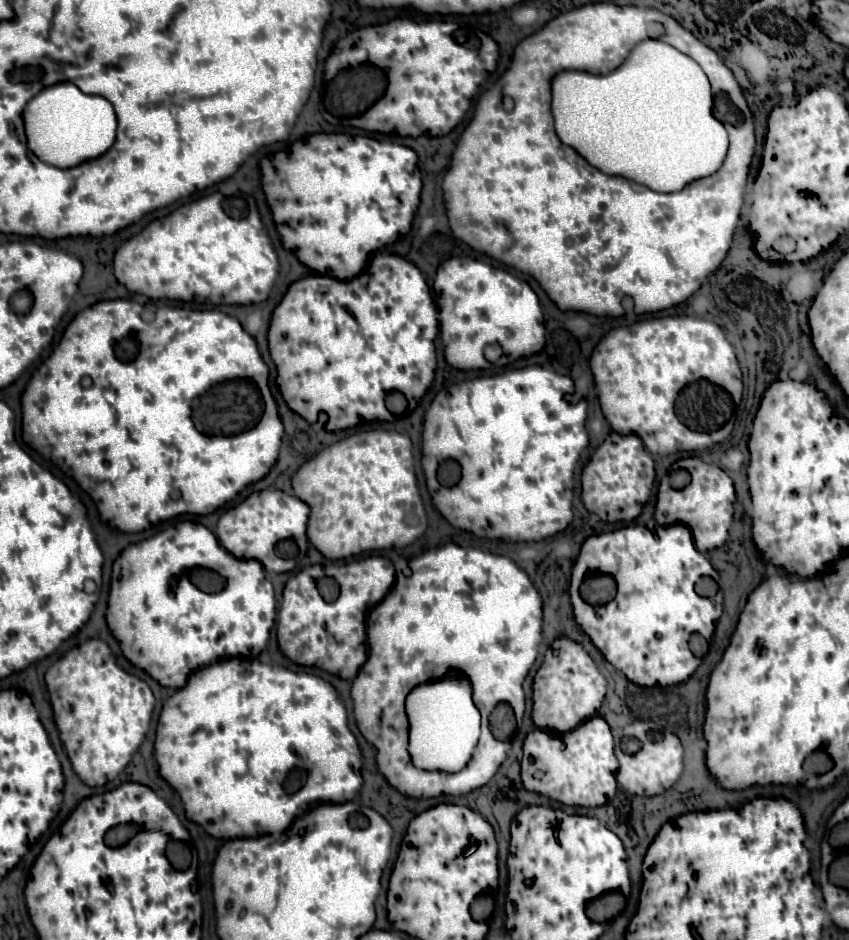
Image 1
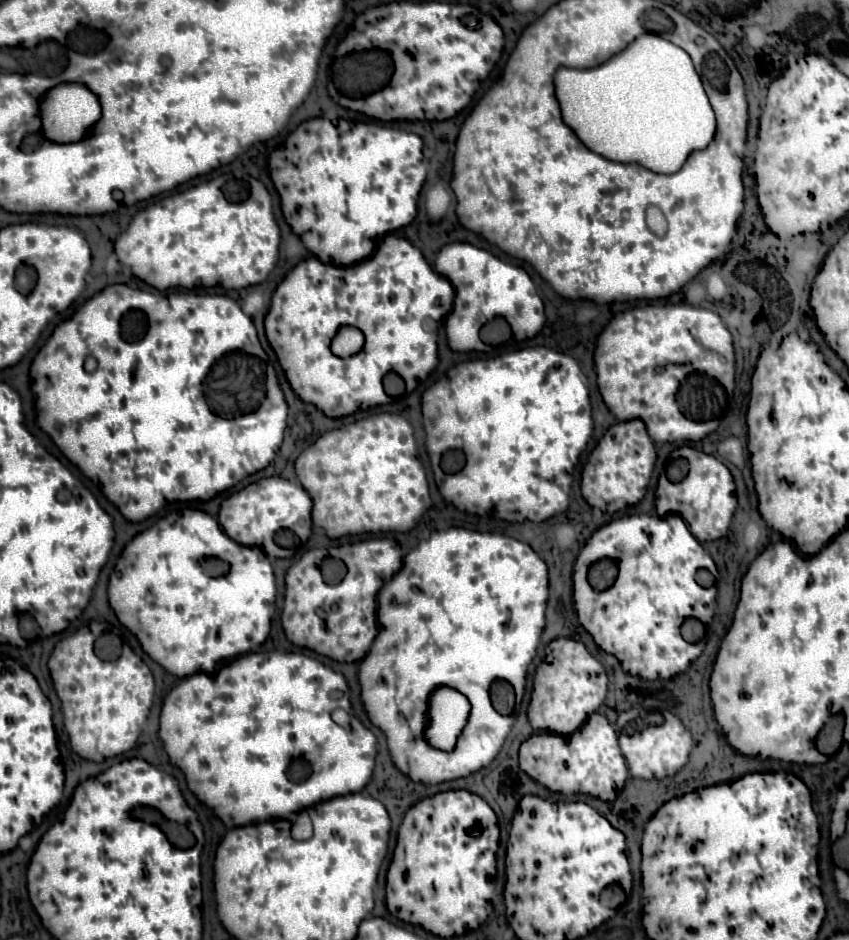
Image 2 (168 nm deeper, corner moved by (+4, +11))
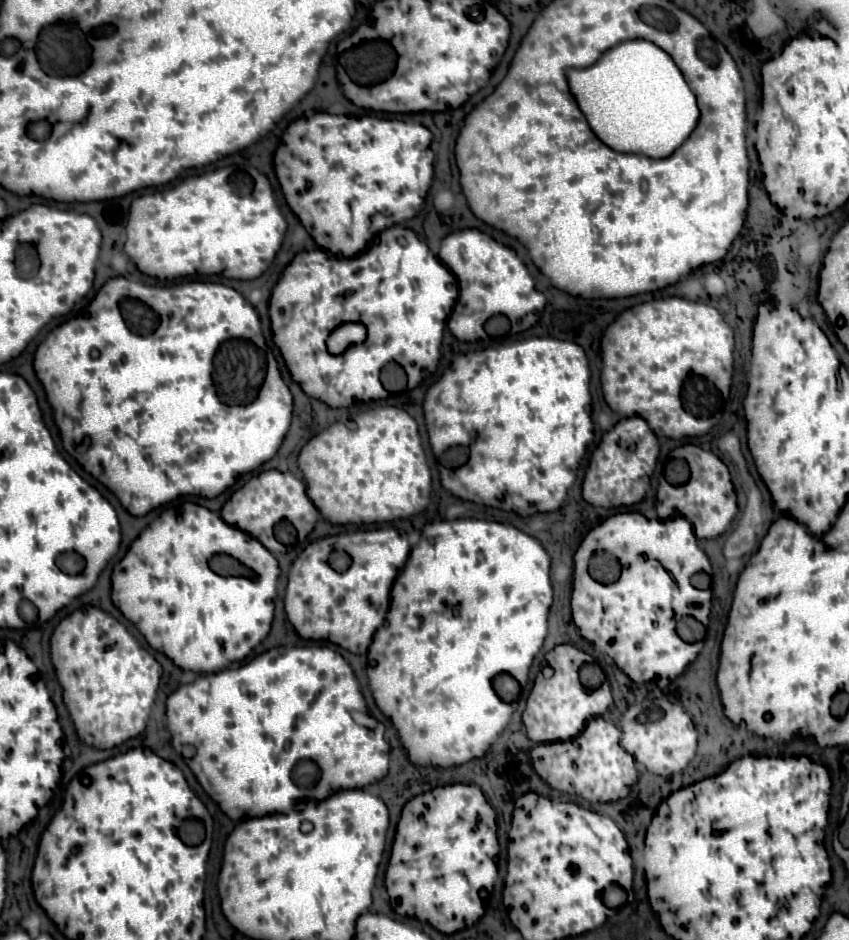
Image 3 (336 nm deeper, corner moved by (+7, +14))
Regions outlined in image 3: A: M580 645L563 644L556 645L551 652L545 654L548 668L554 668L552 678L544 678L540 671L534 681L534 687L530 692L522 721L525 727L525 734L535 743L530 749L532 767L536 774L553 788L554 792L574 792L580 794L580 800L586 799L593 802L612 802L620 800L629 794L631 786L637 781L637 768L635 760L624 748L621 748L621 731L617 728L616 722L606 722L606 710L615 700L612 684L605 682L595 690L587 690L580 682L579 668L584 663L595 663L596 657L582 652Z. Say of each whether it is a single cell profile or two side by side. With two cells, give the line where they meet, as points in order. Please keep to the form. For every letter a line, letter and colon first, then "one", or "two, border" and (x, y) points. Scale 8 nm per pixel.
A: two, border (605, 716), (593, 717), (572, 739), (535, 743)

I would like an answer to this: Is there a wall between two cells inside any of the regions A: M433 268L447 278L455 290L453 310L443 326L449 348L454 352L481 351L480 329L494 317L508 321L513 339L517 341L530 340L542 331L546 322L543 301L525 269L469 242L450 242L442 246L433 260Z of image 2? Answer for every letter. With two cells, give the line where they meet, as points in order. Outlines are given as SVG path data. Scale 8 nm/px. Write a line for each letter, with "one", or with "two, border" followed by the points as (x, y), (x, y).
A: one

